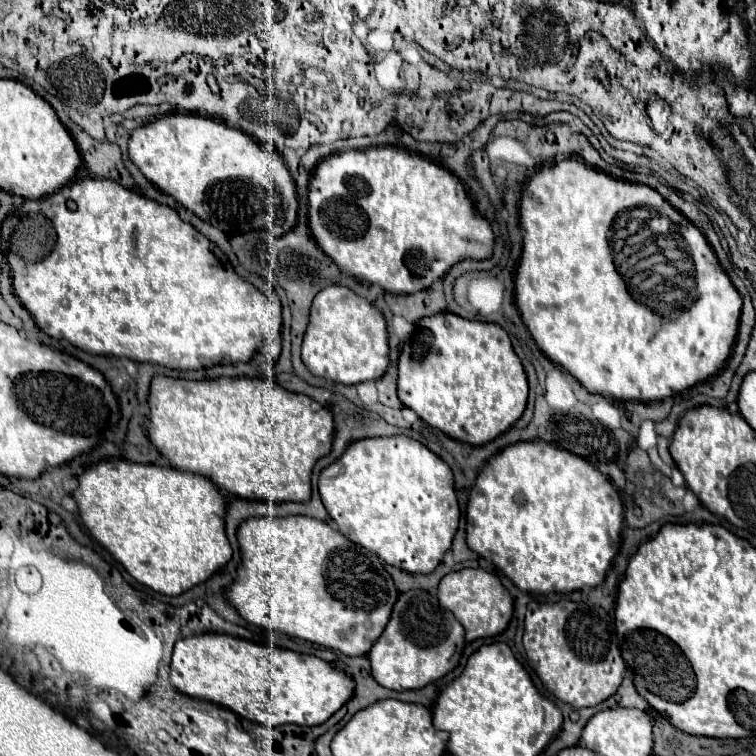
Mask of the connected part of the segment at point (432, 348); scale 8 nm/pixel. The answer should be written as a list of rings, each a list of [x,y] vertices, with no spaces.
[[[444,311],[418,321],[410,341],[402,347],[398,397],[420,419],[452,439],[484,445],[522,417],[528,379],[508,333],[498,323],[468,321]]]

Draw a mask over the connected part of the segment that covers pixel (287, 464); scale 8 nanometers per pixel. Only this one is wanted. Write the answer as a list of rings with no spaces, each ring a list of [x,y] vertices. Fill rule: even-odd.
[[[156,375],[152,379],[152,387],[150,387],[150,425],[148,425],[148,437],[154,443],[154,447],[170,461],[174,463],[172,467],[180,469],[180,471],[190,471],[196,475],[206,475],[208,479],[212,479],[216,483],[216,487],[220,487],[226,493],[232,493],[236,497],[242,499],[252,499],[259,501],[308,501],[310,499],[310,475],[312,475],[312,467],[314,463],[328,455],[332,449],[332,439],[334,439],[334,421],[332,421],[332,413],[328,409],[324,409],[318,401],[314,401],[308,395],[302,393],[290,393],[282,387],[278,387],[276,383],[265,378],[230,378],[220,377],[214,381],[202,379],[202,381],[186,381],[186,379],[172,379],[172,377],[162,377]]]

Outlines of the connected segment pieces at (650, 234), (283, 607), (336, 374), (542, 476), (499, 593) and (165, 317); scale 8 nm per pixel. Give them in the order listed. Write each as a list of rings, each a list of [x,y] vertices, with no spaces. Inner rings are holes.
[[[576,155],[570,159],[562,159],[556,165],[544,165],[534,173],[534,177],[524,185],[522,189],[522,201],[520,201],[520,223],[524,229],[524,249],[522,259],[516,269],[516,307],[528,325],[528,331],[540,345],[540,349],[546,353],[548,359],[562,365],[574,379],[578,379],[590,393],[598,395],[612,395],[620,401],[662,401],[670,395],[676,395],[688,387],[694,387],[696,383],[704,383],[718,375],[736,341],[738,323],[740,323],[740,309],[742,309],[742,295],[732,285],[728,273],[722,269],[714,249],[702,235],[702,231],[688,221],[680,211],[676,211],[656,189],[640,183],[628,183],[614,179],[606,175],[600,169],[588,167],[582,159]],[[662,217],[668,217],[668,231],[664,227],[656,227],[654,223]],[[612,235],[616,235],[616,257],[612,247]]]
[[[302,515],[254,517],[238,527],[238,541],[242,549],[242,565],[226,595],[248,623],[330,647],[344,655],[366,655],[374,641],[382,635],[400,593],[384,569],[384,561],[352,543],[330,523]]]
[[[326,287],[310,309],[310,323],[302,343],[302,361],[318,377],[356,385],[380,379],[390,365],[390,347],[384,315],[348,287]]]
[[[520,441],[504,447],[480,471],[466,507],[466,541],[478,555],[502,569],[518,589],[528,593],[566,593],[596,587],[620,551],[624,507],[614,485],[586,459],[546,441]]]
[[[462,569],[448,573],[440,581],[438,599],[442,601],[442,607],[452,611],[452,615],[464,625],[466,641],[500,635],[508,627],[514,613],[514,603],[506,587],[500,583],[496,575],[484,569]]]
[[[80,179],[64,185],[52,195],[46,195],[42,199],[26,201],[22,207],[18,207],[10,217],[2,221],[2,249],[8,257],[8,263],[12,267],[12,285],[16,297],[20,297],[20,303],[26,305],[30,315],[36,319],[36,325],[48,333],[54,339],[64,337],[74,347],[80,347],[86,353],[96,355],[116,355],[116,357],[128,357],[138,363],[156,363],[170,369],[208,369],[214,365],[228,365],[228,363],[248,363],[254,353],[262,347],[264,341],[268,341],[274,349],[280,347],[280,331],[282,331],[282,305],[278,295],[272,291],[272,295],[266,295],[264,291],[256,289],[252,283],[244,281],[234,267],[230,265],[228,257],[220,247],[216,247],[210,239],[206,239],[198,229],[194,229],[190,223],[182,221],[180,215],[162,203],[156,203],[154,199],[148,199],[134,189],[126,189],[120,183],[112,179]],[[66,201],[76,201],[76,211],[70,211],[66,207]]]

